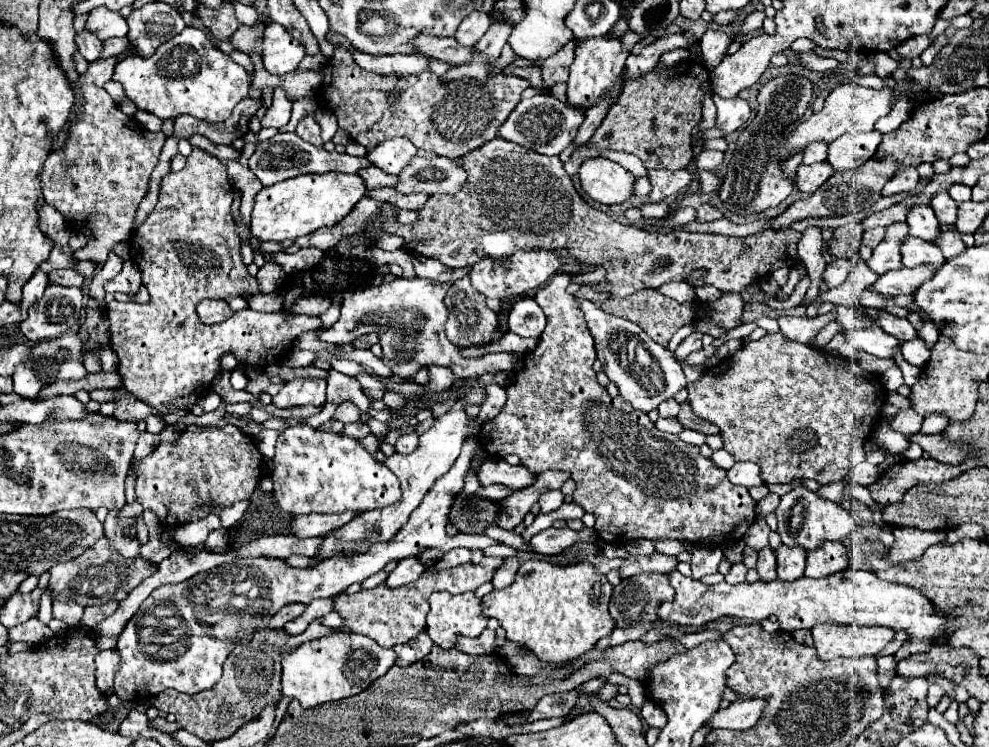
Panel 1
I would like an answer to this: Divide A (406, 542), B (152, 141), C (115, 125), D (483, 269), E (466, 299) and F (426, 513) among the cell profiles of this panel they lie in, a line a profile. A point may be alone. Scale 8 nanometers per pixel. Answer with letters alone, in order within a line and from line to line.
A F
B C
D
E

